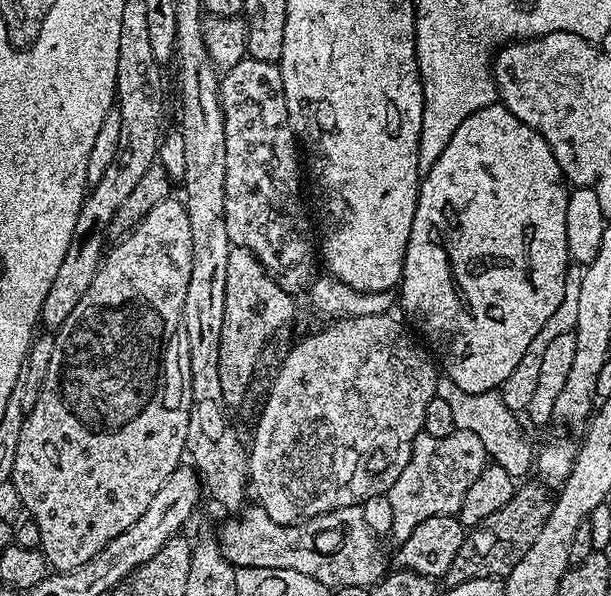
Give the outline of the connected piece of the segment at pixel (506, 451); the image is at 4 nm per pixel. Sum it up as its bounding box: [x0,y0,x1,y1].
[436,376,535,480]

